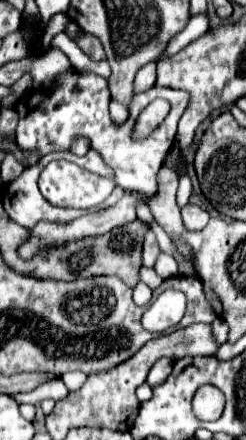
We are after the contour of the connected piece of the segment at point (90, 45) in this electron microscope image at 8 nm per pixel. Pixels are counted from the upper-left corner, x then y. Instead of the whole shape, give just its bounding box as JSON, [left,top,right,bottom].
[74,33,106,61]

